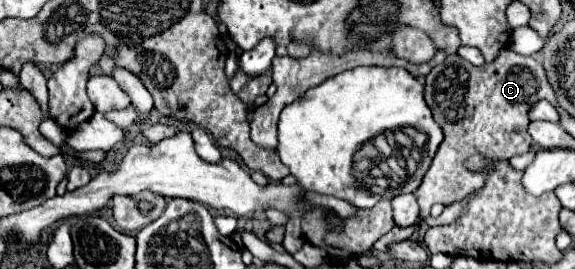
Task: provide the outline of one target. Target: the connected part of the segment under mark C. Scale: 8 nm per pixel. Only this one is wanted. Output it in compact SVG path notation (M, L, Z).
M503 48L497 60L493 60L493 64L483 66L473 66L459 54L453 54L427 74L425 102L431 108L435 122L443 128L445 138L421 186L415 190L421 222L429 216L433 204L449 206L465 198L469 192L483 188L491 167L478 174L470 172L465 168L467 156L481 154L497 162L509 160L515 154L531 150L531 136L527 132L527 112L537 100L543 98L559 106L543 66L535 58L521 56L509 48Z

